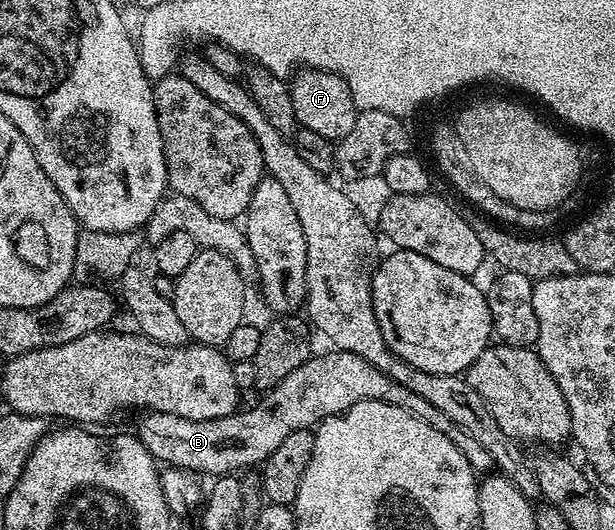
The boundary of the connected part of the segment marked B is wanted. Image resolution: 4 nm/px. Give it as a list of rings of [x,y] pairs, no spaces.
[[[342,350],[330,353],[332,354],[316,354],[310,357],[307,362],[277,381],[271,387],[273,390],[249,410],[241,409],[218,420],[186,420],[166,412],[144,412],[139,415],[140,423],[134,429],[135,437],[140,439],[157,463],[165,467],[191,470],[200,476],[232,476],[240,472],[236,470],[263,464],[274,452],[274,448],[278,448],[278,444],[282,444],[282,440],[290,436],[290,432],[315,427],[325,418],[343,414],[359,402],[378,400],[401,406],[411,414],[417,414],[422,421],[429,422],[438,432],[447,434],[466,456],[473,470],[483,472],[493,469],[494,465],[486,448],[482,448],[470,433],[456,426],[422,396],[402,387],[362,356]]]

